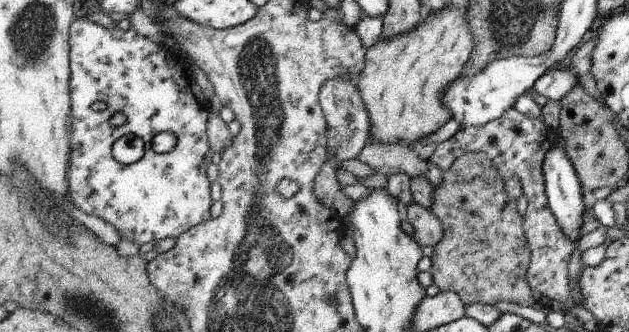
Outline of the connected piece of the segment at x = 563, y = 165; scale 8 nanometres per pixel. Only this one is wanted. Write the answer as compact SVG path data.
M554 138L553 141L553 147L547 152L542 165L544 173L544 188L555 221L559 224L560 230L564 236L574 243L575 240L580 238L579 230L585 222L584 212L586 211L586 208L583 203L584 193L572 161L566 154L565 147L563 149L558 148L561 145L556 144Z

